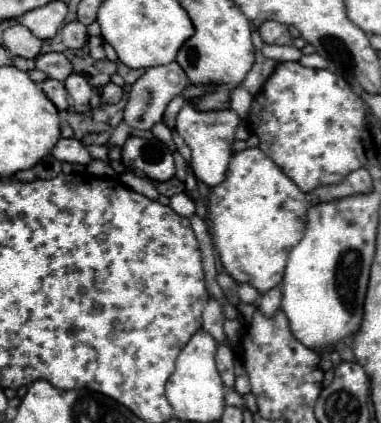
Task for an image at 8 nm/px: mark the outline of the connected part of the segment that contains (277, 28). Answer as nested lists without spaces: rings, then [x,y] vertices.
[[[266,20],[258,30],[266,44],[292,44],[288,28],[276,20]]]

